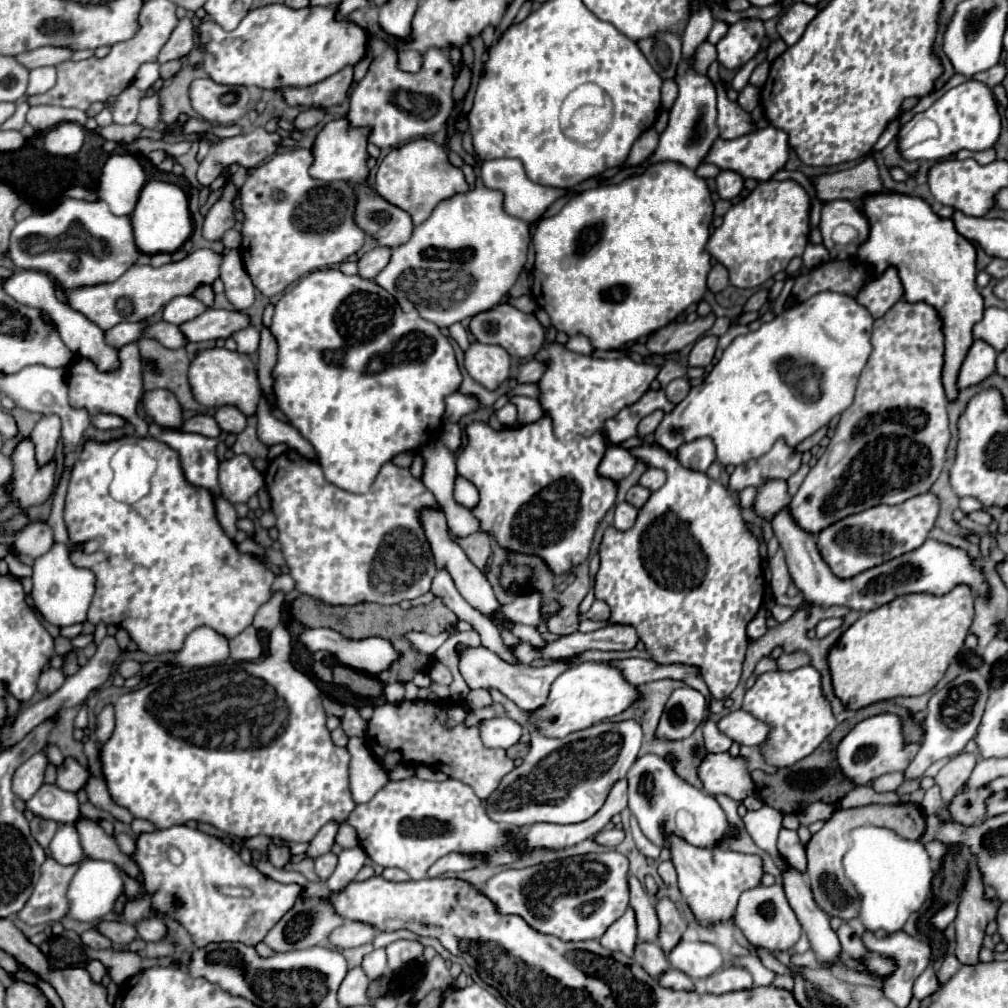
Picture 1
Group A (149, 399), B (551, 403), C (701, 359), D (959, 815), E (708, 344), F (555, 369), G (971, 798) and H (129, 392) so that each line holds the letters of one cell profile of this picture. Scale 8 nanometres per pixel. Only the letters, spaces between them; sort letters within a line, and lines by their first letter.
A
B F
C E
D G
H

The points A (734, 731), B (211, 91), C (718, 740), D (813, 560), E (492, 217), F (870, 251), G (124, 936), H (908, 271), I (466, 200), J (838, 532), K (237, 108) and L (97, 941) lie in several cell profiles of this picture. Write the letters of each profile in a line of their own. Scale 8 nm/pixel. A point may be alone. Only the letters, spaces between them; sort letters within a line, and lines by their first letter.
A
B K
C
D
E I
F H
G
J
L

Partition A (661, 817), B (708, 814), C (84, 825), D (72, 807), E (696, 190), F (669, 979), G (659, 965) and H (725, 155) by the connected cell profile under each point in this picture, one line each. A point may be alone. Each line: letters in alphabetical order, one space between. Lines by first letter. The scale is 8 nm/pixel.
A B
C
D
E
F
G
H

